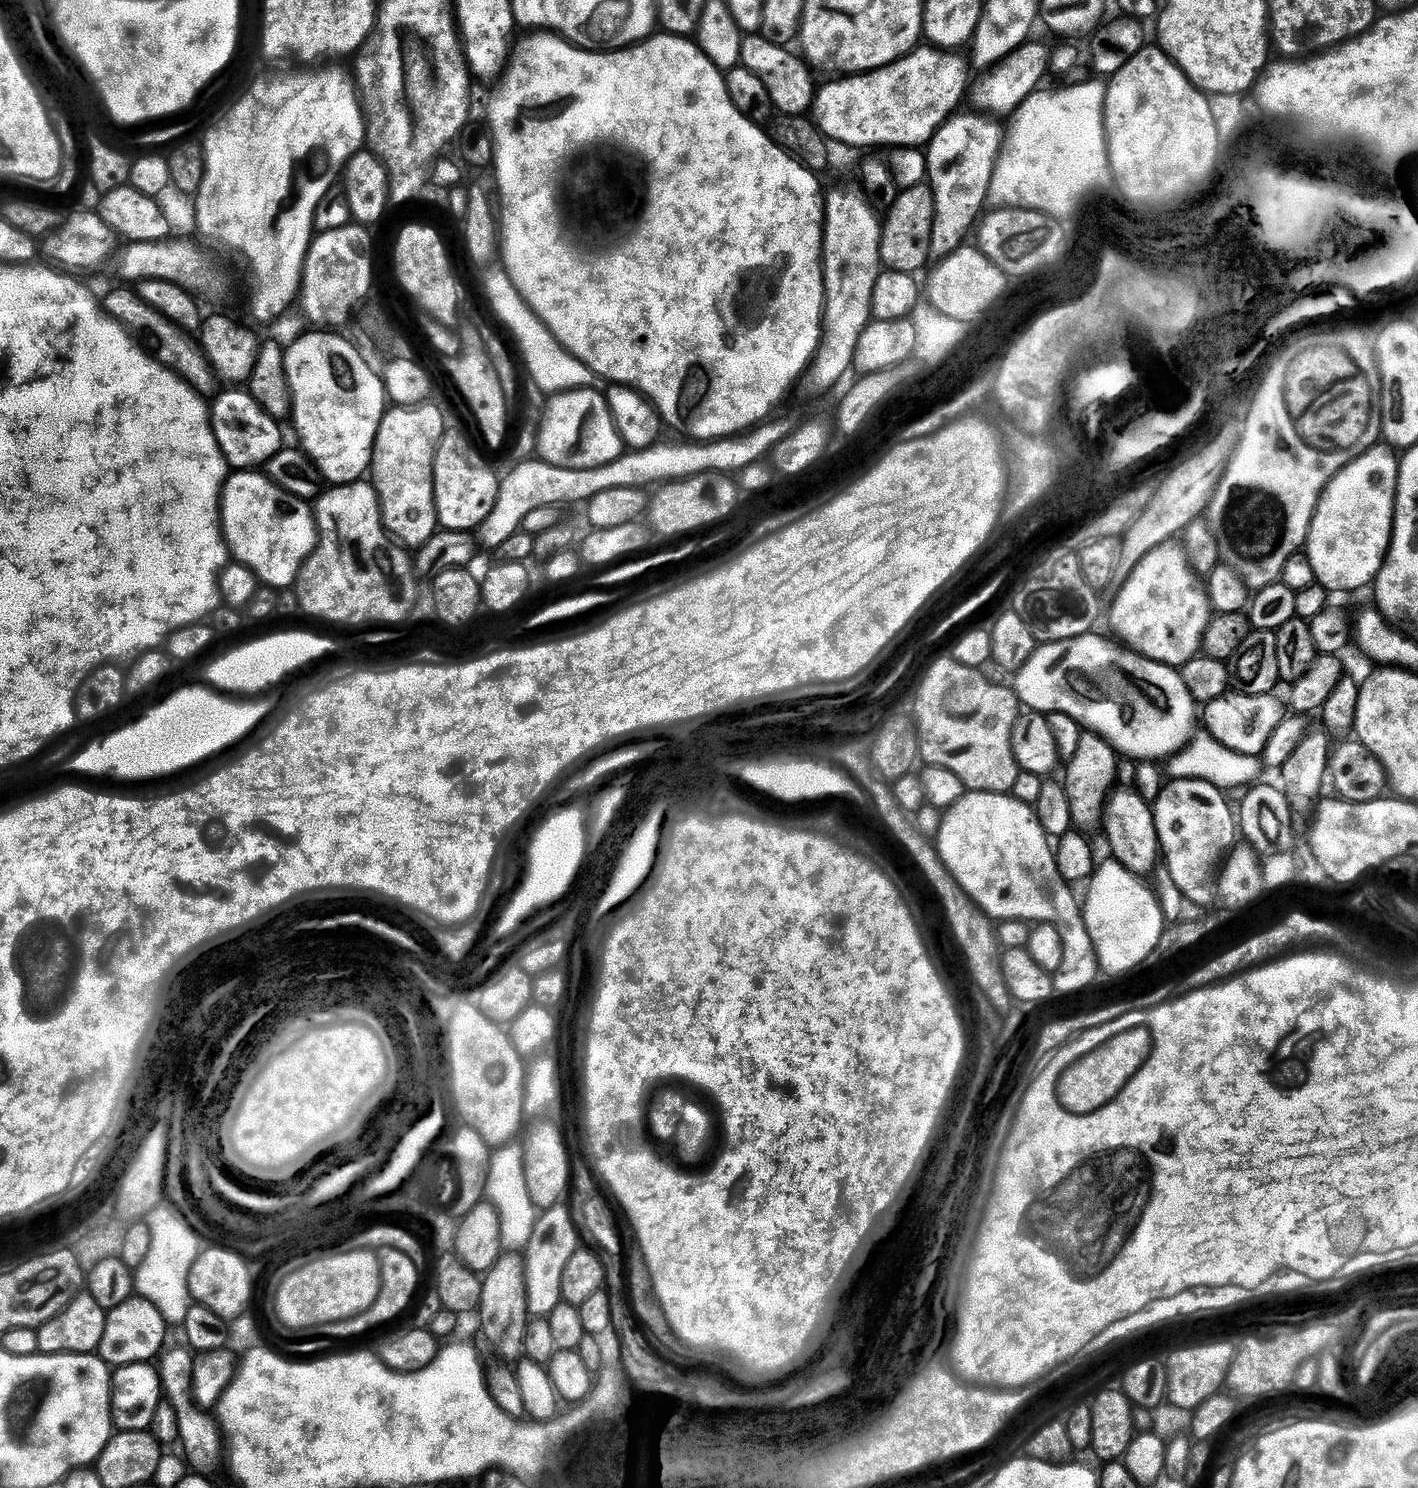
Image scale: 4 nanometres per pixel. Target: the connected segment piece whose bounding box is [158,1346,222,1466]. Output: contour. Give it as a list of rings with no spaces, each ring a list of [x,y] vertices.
[[[165,1347],[158,1360],[158,1371],[160,1374],[160,1385],[164,1388],[167,1403],[172,1405],[177,1416],[177,1426],[180,1431],[179,1443],[184,1446],[183,1455],[187,1463],[212,1464],[222,1456],[222,1433],[219,1423],[212,1420],[207,1411],[196,1406],[196,1399],[192,1396],[192,1383],[194,1382],[194,1366],[196,1365],[197,1353],[191,1347],[184,1348]]]

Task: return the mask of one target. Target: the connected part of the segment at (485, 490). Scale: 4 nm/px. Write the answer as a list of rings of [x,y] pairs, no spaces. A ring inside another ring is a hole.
[[[445,431],[444,437],[434,458],[434,498],[436,499],[436,519],[441,529],[449,532],[468,534],[468,531],[479,529],[486,518],[490,518],[490,510],[494,510],[494,502],[498,502],[501,477],[495,476],[484,464],[475,464],[471,460],[472,448],[468,440],[460,432]]]

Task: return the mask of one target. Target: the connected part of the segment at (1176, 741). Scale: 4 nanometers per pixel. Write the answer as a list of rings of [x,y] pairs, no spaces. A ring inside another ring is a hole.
[[[1100,634],[1079,636],[1057,644],[1040,644],[1030,662],[1015,673],[1016,698],[1025,709],[1034,712],[1070,714],[1070,718],[1078,721],[1087,731],[1097,732],[1112,743],[1121,757],[1133,756],[1136,762],[1163,761],[1189,739],[1193,731],[1192,722],[1198,718],[1198,705],[1192,699],[1190,690],[1186,690],[1186,682],[1177,669],[1157,660],[1148,660],[1138,652],[1116,644],[1103,640]]]

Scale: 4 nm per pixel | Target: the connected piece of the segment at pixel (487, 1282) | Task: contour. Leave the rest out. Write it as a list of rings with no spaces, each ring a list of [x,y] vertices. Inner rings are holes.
[[[516,1254],[501,1255],[491,1271],[483,1273],[482,1279],[484,1281],[482,1302],[478,1309],[480,1328],[484,1331],[489,1346],[504,1359],[501,1361],[523,1361],[528,1350],[528,1329],[530,1327],[524,1261]]]

